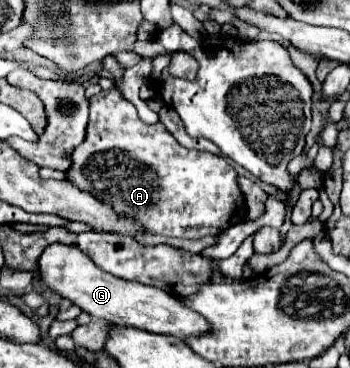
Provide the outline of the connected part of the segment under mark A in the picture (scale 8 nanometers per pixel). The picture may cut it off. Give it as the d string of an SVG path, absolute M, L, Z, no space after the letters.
M117 89L101 91L91 99L91 113L87 135L81 145L71 153L71 167L65 171L67 181L75 187L93 193L95 199L111 205L115 213L133 219L145 233L181 237L181 239L203 239L207 235L219 235L227 227L245 221L245 199L237 185L237 173L225 157L191 151L181 147L173 135L161 125L147 125L139 119L137 109L123 99Z

